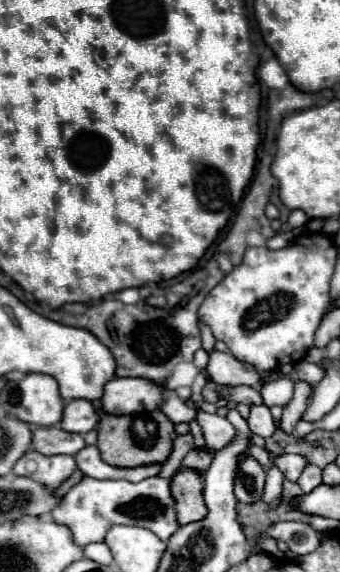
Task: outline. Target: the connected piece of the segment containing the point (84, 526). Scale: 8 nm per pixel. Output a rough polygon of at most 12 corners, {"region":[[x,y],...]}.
{"region":[[84,477],[52,511],[76,545],[110,525],[178,529],[170,479]]}

